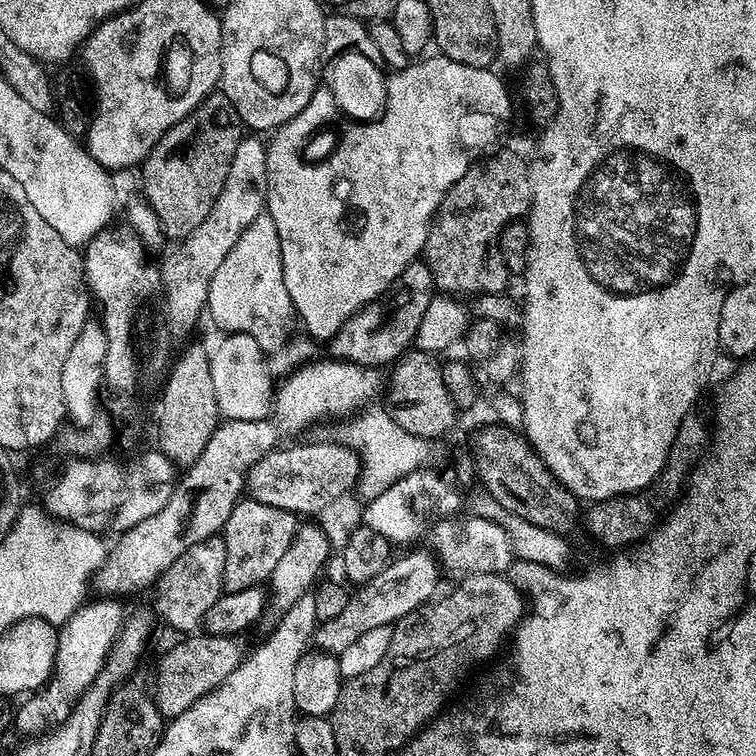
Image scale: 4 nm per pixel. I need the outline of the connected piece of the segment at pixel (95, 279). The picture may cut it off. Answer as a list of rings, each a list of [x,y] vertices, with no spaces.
[[[105,230],[88,241],[83,249],[84,275],[91,295],[98,301],[100,308],[108,304],[108,312],[156,312],[156,277],[162,272],[144,257],[145,245],[139,239],[136,240],[119,240],[112,230]]]

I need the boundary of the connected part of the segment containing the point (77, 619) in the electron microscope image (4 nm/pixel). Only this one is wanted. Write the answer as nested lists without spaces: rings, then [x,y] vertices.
[[[110,598],[97,599],[82,605],[59,629],[56,643],[56,666],[48,683],[40,691],[33,693],[14,714],[17,729],[26,730],[28,734],[38,734],[66,721],[73,706],[91,685],[103,668],[108,652],[115,641],[124,622],[122,612]]]

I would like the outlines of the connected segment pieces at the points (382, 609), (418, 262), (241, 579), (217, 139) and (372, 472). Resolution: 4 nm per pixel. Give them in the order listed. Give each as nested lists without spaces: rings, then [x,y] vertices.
[[[420,552],[404,556],[397,564],[389,563],[381,569],[373,580],[367,580],[365,584],[359,585],[349,595],[346,607],[338,617],[325,620],[317,627],[314,633],[315,645],[321,651],[339,654],[366,630],[371,630],[374,626],[395,625],[406,614],[429,603],[437,595],[437,565],[433,557],[428,556]]]
[[[420,258],[410,261],[391,290],[375,300],[369,300],[333,333],[330,339],[331,355],[365,369],[379,369],[379,364],[391,365],[413,347],[433,297],[434,285],[428,265]]]
[[[251,498],[241,499],[224,524],[222,535],[226,542],[226,570],[224,592],[242,592],[247,588],[261,587],[271,581],[274,566],[290,546],[298,531],[297,513],[287,512],[278,506],[266,506]]]
[[[219,90],[206,97],[182,122],[178,122],[150,150],[142,162],[144,192],[149,208],[156,212],[156,219],[165,237],[188,236],[210,213],[215,199],[222,191],[226,174],[234,159],[234,152],[245,135],[238,110]]]
[[[383,408],[376,412],[378,420],[358,422],[360,452],[358,448],[358,496],[364,502],[377,499],[384,490],[402,482],[412,470],[434,459],[434,454],[424,448],[424,436],[409,434],[398,426]]]

